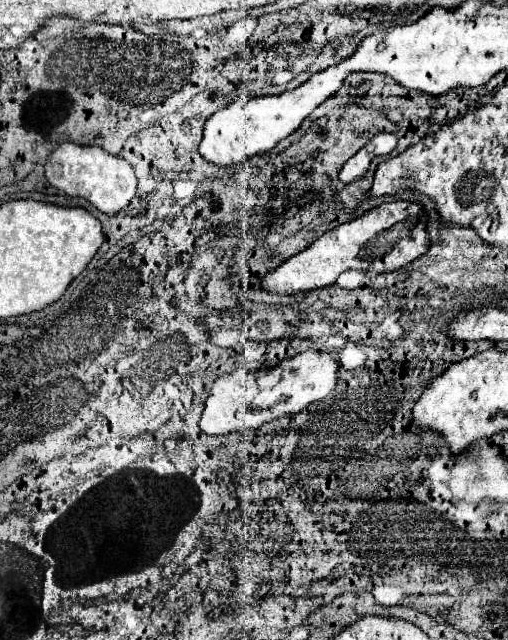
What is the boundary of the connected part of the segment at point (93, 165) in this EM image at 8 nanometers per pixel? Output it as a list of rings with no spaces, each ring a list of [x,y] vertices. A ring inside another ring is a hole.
[[[74,143],[60,145],[50,153],[50,161],[44,165],[46,179],[52,187],[64,191],[66,197],[82,197],[88,203],[92,203],[98,211],[106,215],[118,215],[122,209],[126,209],[136,193],[136,175],[132,165],[122,159],[106,153],[100,147],[82,147]]]

